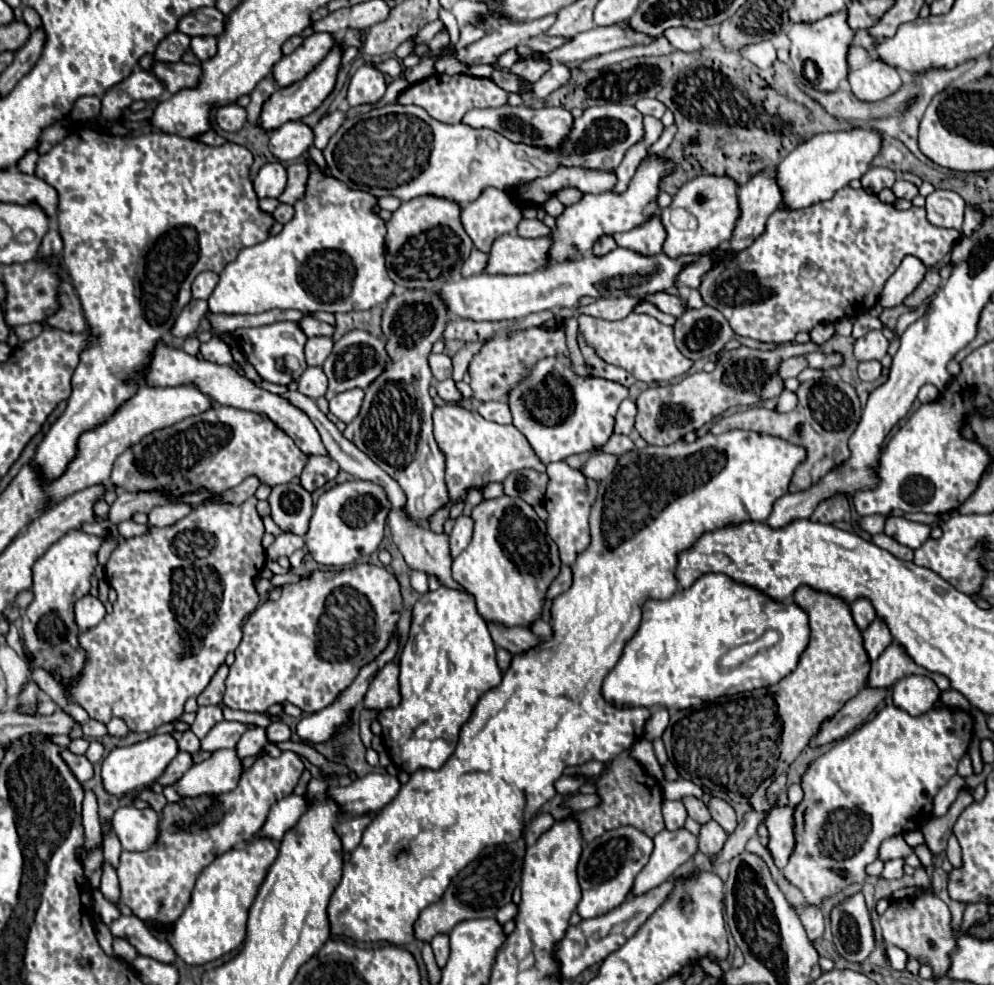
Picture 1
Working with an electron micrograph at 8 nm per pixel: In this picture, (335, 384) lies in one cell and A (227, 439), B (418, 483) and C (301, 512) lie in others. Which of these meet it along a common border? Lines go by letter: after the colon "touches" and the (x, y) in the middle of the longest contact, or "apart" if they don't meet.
A: apart
B: touches (386, 366)
C: apart

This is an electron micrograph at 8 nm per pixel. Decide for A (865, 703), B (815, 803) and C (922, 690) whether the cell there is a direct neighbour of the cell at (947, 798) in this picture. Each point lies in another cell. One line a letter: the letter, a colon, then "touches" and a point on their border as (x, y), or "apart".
A: apart
B: touches (937, 791)
C: apart

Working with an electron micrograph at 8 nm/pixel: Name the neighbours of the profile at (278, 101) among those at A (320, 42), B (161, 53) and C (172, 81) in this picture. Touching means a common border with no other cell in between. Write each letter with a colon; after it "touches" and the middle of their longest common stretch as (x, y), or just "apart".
A: touches (312, 68)
B: apart
C: apart

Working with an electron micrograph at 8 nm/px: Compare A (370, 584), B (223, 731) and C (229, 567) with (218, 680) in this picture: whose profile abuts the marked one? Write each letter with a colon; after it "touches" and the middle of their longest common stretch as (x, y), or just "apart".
A: touches (224, 685)
B: apart
C: touches (210, 680)

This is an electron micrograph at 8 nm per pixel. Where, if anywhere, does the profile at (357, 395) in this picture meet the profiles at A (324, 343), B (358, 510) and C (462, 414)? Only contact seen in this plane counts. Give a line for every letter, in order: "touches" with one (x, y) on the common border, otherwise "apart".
A: apart
B: apart
C: apart

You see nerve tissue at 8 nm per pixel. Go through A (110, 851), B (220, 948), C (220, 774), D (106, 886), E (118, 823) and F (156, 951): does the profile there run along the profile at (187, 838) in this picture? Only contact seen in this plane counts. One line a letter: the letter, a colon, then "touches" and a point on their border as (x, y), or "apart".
A: touches (118, 859)
B: touches (200, 872)
C: touches (215, 794)
D: touches (118, 884)
E: touches (152, 844)
F: touches (139, 917)

